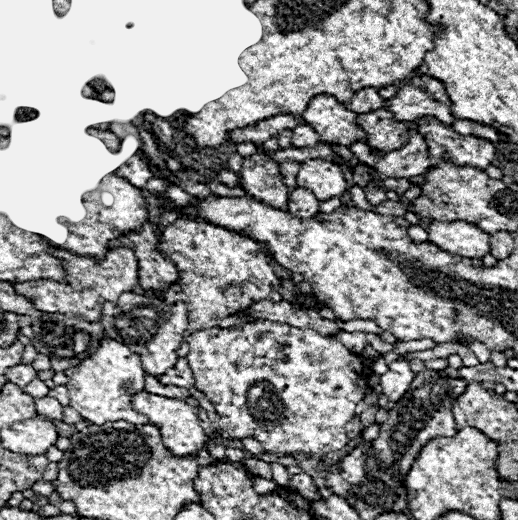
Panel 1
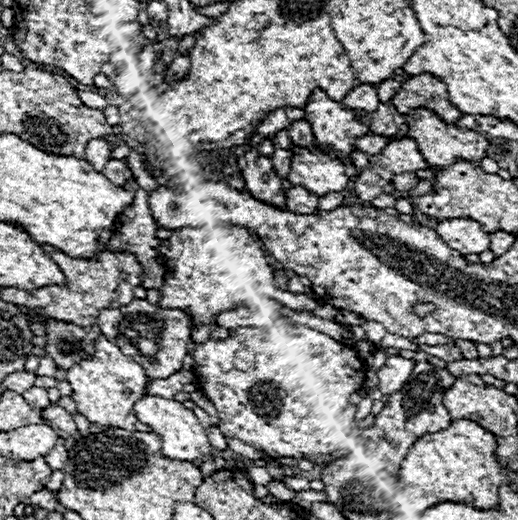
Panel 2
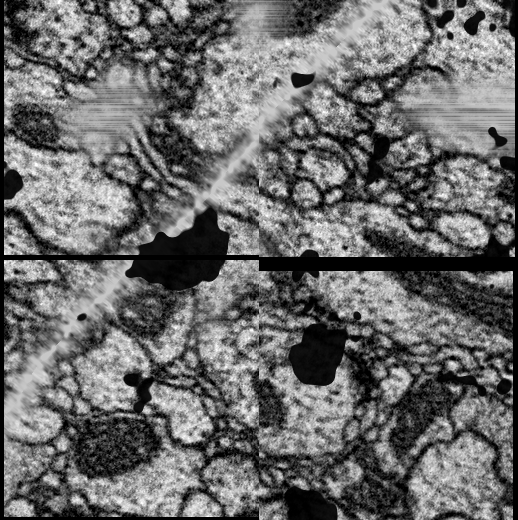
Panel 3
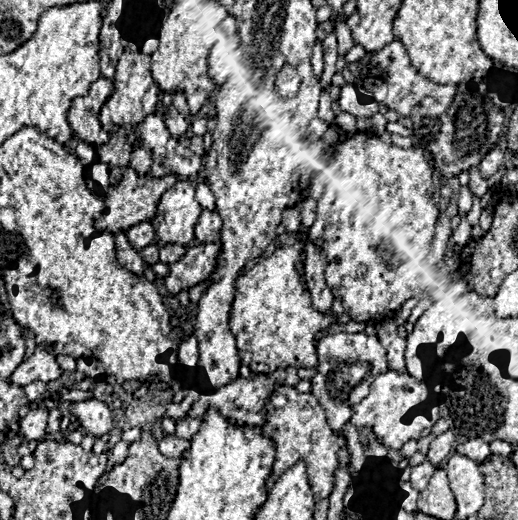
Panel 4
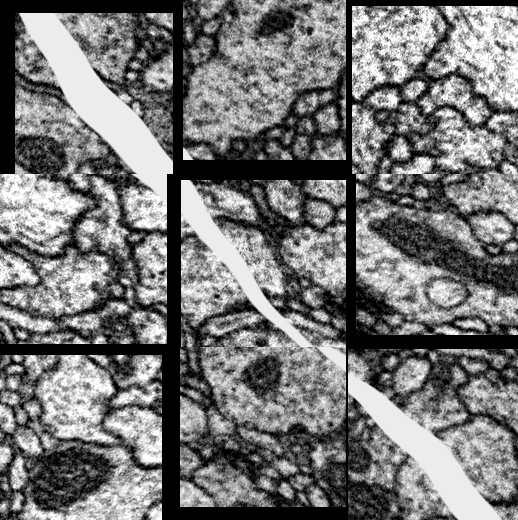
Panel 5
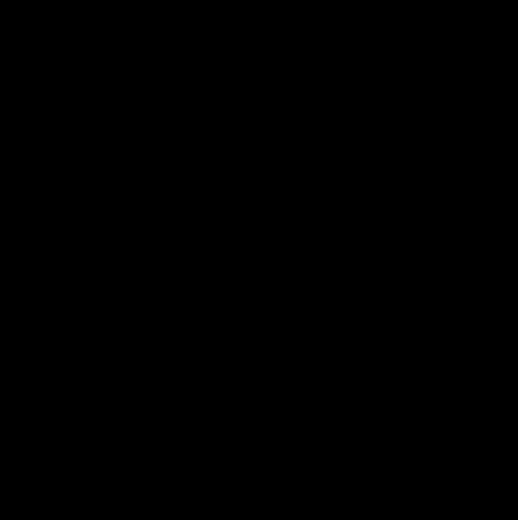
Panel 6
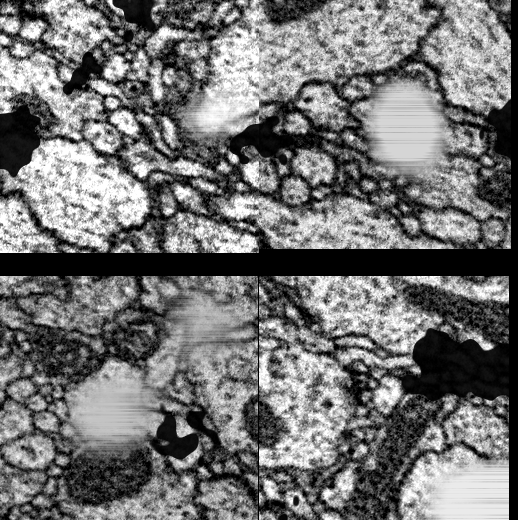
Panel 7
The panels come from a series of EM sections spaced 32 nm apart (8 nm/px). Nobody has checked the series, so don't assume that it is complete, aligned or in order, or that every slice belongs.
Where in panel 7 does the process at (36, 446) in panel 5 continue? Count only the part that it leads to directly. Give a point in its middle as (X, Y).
(46, 421)

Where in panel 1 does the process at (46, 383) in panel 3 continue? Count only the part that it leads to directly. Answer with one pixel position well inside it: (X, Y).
(37, 389)

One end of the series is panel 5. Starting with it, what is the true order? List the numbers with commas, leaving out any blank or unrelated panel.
5, 4, 2, 3, 1, 7

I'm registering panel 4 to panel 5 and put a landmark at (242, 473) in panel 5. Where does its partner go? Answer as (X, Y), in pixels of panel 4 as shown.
(479, 248)

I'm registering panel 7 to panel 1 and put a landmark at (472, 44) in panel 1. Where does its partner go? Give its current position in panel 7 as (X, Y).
(464, 32)

